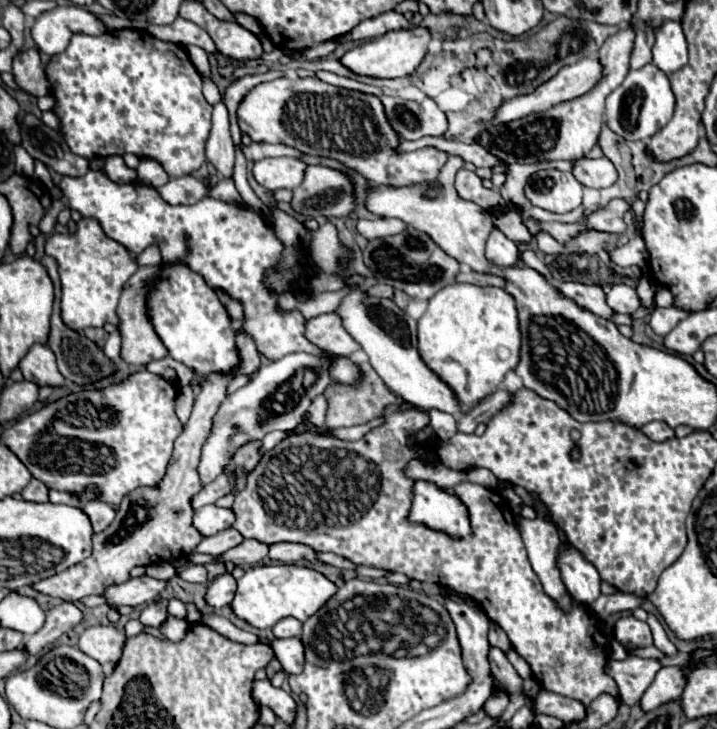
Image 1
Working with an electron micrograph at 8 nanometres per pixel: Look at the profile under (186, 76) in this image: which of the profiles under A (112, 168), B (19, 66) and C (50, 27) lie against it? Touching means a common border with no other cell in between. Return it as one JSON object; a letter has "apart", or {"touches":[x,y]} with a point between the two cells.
{"A":{"touches":[113,156]},"B":{"touches":[46,80]},"C":{"touches":[76,33]}}

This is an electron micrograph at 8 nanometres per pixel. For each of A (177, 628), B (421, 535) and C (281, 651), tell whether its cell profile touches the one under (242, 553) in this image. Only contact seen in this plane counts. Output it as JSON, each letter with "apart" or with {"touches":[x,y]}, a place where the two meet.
{"A":"apart","B":{"touches":[257,540]},"C":"apart"}

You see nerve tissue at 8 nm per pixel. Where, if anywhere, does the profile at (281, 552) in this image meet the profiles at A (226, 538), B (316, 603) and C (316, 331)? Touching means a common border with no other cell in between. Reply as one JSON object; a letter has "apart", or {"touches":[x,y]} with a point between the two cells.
{"A":"apart","B":{"touches":[286,563]},"C":"apart"}

